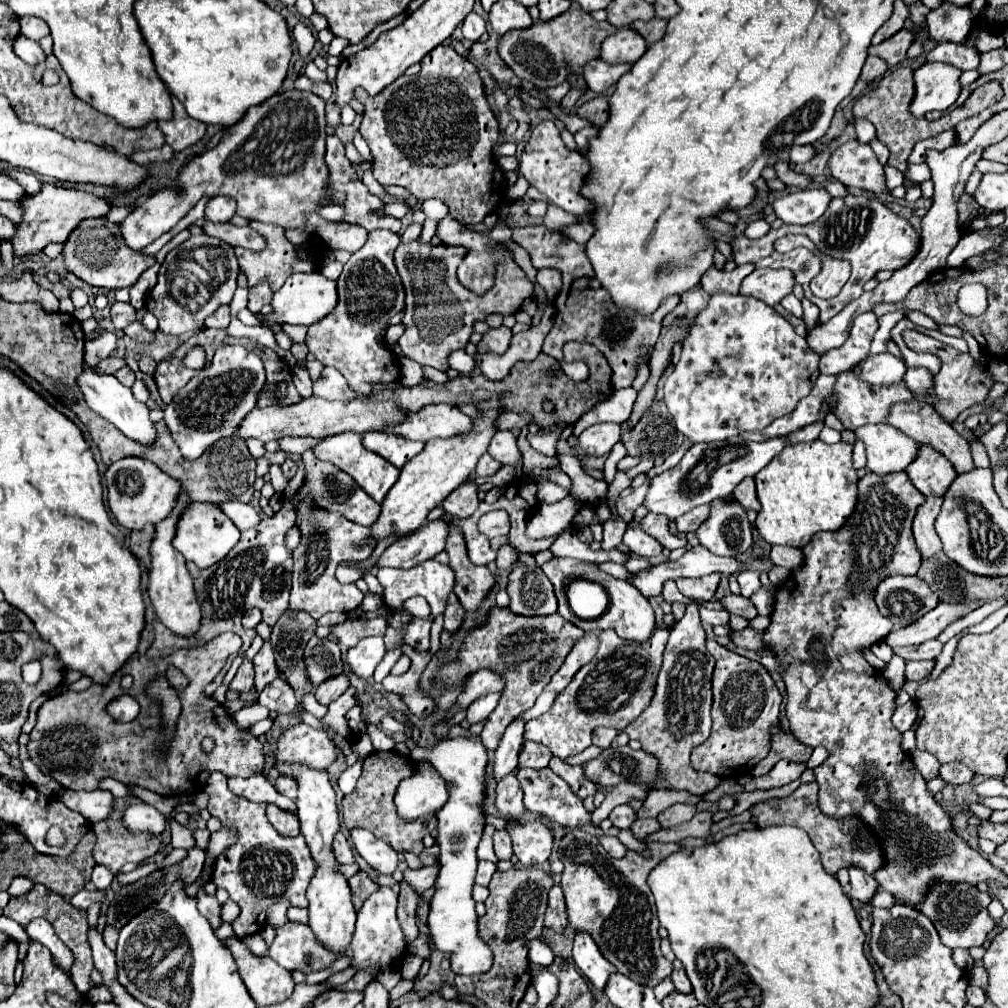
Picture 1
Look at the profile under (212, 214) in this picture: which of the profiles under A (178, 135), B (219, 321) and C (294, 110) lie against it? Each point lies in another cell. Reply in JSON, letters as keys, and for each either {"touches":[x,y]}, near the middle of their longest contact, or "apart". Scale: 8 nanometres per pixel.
{"A":"apart","B":"apart","C":{"touches":[227,197]}}

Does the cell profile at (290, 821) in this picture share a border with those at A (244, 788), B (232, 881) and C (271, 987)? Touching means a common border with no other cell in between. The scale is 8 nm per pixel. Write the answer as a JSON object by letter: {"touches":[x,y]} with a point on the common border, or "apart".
{"A":{"touches":[281,807]},"B":{"touches":[275,828]},"C":"apart"}

